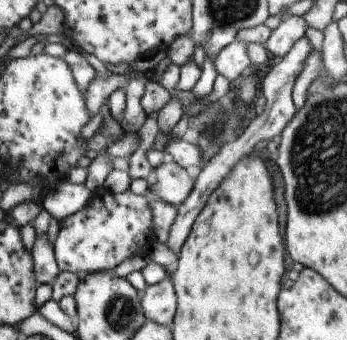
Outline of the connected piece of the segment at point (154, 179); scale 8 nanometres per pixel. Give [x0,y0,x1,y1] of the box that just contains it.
[148,161,193,204]

